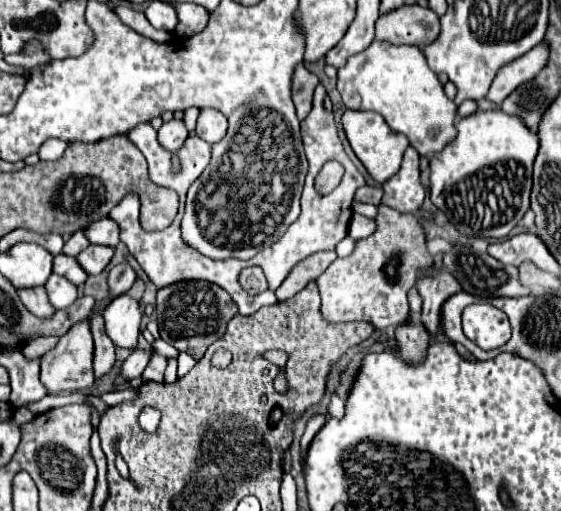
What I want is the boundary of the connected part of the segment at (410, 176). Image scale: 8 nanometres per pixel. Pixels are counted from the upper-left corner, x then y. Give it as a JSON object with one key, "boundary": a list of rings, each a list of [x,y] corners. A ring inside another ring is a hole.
{"boundary":[[[408,147],[400,171],[384,185],[382,203],[402,213],[416,213],[422,207],[426,189],[420,181],[420,155],[414,147]]]}

